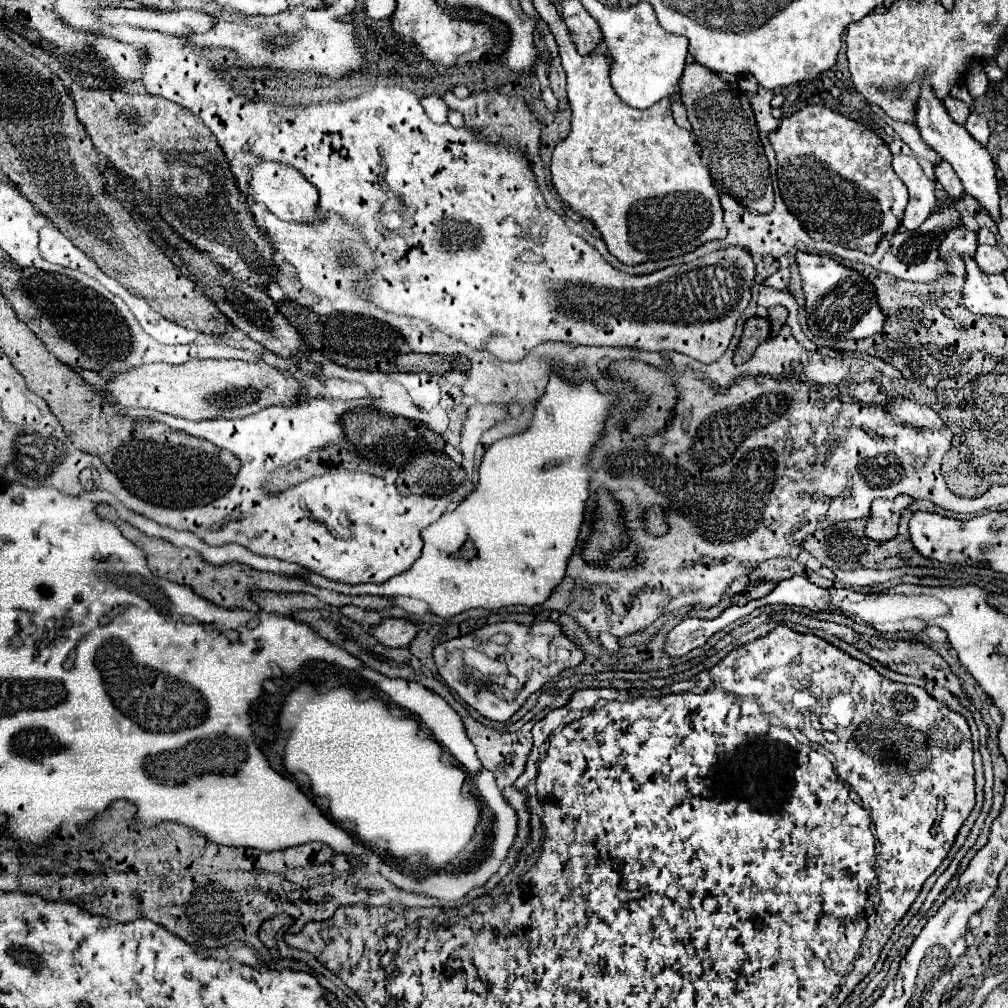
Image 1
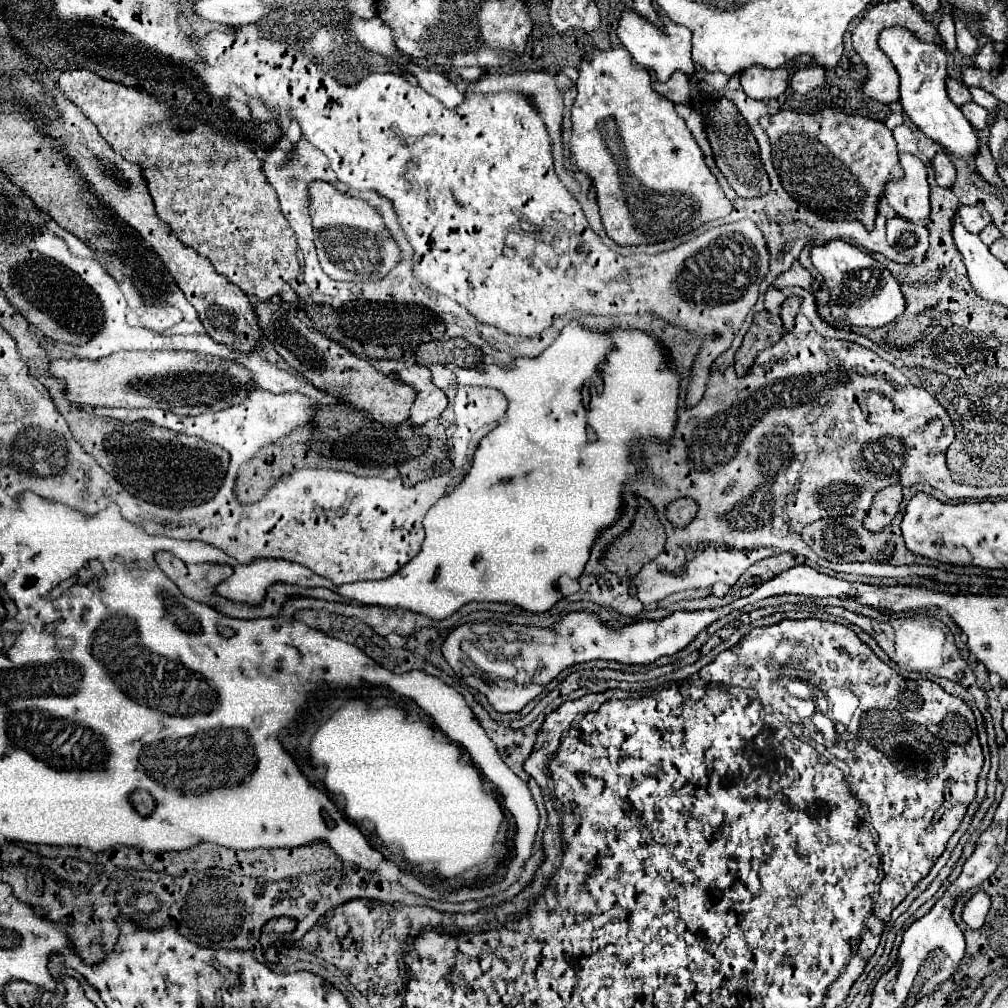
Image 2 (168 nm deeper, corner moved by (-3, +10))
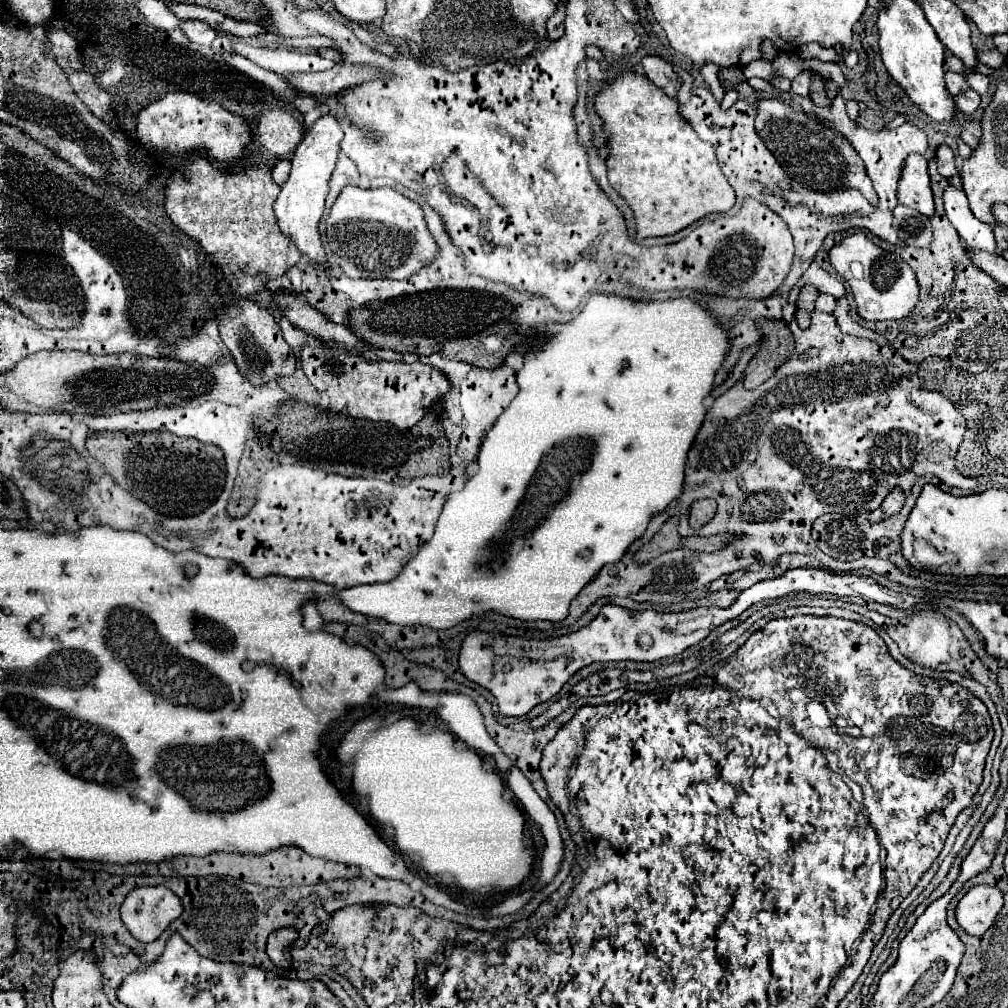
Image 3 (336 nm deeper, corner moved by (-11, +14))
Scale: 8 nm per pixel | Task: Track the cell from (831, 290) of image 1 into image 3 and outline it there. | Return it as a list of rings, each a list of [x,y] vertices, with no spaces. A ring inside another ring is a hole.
[[[861,232],[835,244],[829,252],[829,260],[851,286],[857,310],[865,320],[899,320],[907,316],[919,300],[919,284],[913,268],[899,254],[883,250]]]

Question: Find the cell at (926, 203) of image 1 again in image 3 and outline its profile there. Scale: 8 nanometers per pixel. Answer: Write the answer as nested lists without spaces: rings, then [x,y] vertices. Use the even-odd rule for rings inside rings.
[[[911,154],[905,160],[897,196],[899,196],[899,204],[911,206],[925,216],[931,216],[935,212],[933,192],[927,174],[927,160],[921,154]]]

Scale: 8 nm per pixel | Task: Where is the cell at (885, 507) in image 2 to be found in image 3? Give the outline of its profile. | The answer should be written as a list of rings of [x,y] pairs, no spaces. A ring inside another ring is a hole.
[[[895,488],[895,490],[891,490],[891,492],[887,494],[887,498],[883,500],[883,504],[881,504],[877,510],[869,512],[869,518],[867,518],[867,520],[869,520],[869,522],[879,522],[879,520],[883,520],[883,518],[889,518],[889,516],[893,516],[893,514],[897,514],[897,512],[901,510],[903,502],[905,502],[903,490],[901,490],[901,488]]]

